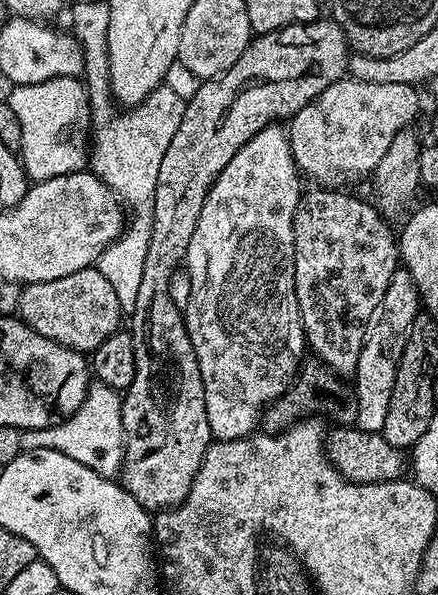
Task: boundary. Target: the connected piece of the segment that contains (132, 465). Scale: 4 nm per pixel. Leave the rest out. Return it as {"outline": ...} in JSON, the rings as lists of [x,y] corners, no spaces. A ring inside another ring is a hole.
{"outline":[[[319,20],[309,26],[285,26],[251,37],[240,60],[236,60],[236,64],[232,64],[232,68],[225,70],[219,78],[203,81],[199,91],[187,101],[180,128],[168,146],[156,181],[151,244],[148,245],[143,279],[132,313],[136,376],[124,391],[122,400],[122,431],[126,433],[126,451],[122,457],[120,481],[126,491],[136,496],[139,504],[148,511],[170,510],[186,499],[212,441],[196,352],[188,336],[183,311],[169,294],[170,277],[174,269],[177,266],[179,269],[180,264],[186,261],[186,249],[188,244],[192,244],[192,232],[196,232],[196,220],[200,220],[200,208],[204,208],[210,185],[220,176],[228,160],[232,160],[232,156],[236,156],[236,152],[240,152],[240,148],[244,148],[244,144],[248,144],[256,132],[293,118],[300,108],[316,100],[324,88],[347,77],[351,57],[352,47],[346,33],[333,20]]]}

